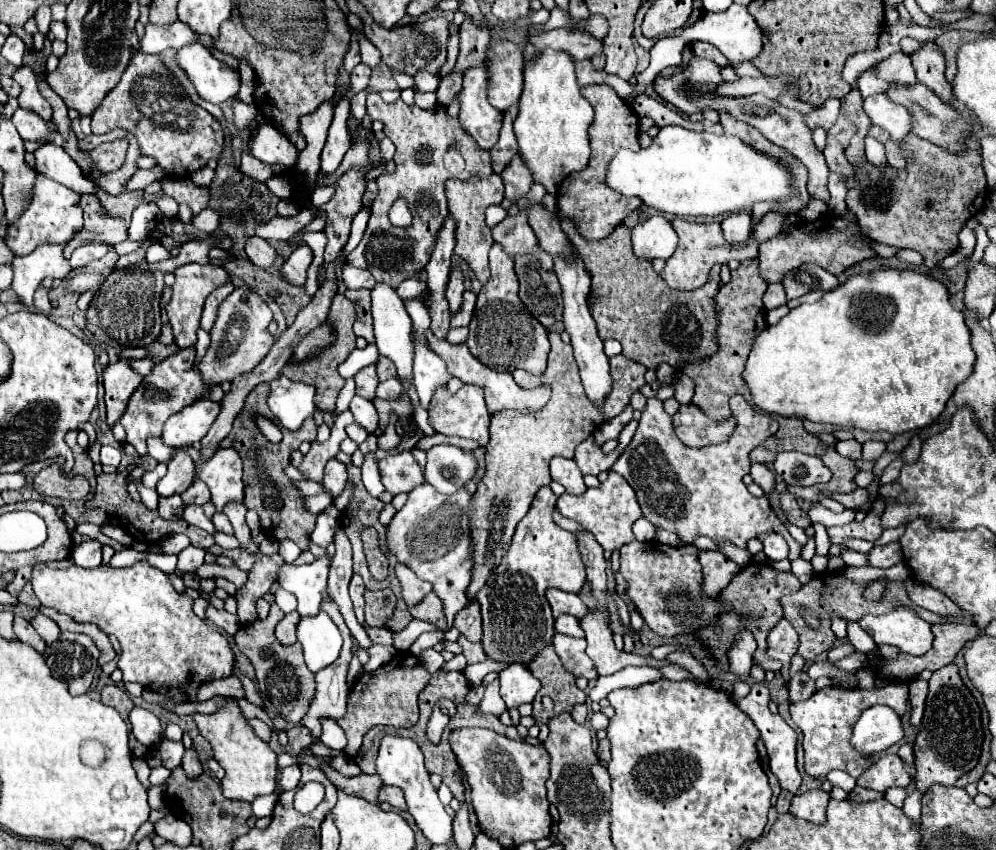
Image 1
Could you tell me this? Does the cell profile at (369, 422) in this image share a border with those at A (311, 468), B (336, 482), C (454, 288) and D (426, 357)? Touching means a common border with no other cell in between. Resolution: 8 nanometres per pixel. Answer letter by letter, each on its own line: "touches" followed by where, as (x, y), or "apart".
A: touches (352, 414)
B: apart
C: apart
D: apart

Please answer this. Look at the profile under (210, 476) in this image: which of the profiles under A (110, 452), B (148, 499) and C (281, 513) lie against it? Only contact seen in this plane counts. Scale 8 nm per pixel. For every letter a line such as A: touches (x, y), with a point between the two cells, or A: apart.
A: apart
B: apart
C: touches (242, 467)

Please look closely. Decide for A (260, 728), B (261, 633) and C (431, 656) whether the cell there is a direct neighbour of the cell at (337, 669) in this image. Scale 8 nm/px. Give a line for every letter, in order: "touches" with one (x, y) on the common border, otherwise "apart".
A: apart
B: touches (311, 699)
C: apart

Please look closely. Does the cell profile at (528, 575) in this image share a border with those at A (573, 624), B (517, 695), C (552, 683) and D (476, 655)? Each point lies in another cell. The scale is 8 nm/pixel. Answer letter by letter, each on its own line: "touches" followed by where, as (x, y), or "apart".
A: touches (554, 625)
B: touches (518, 662)
C: touches (538, 654)
D: touches (483, 649)

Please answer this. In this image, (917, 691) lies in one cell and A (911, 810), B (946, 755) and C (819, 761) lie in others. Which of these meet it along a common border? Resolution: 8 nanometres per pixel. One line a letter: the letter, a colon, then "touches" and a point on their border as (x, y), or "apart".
A: apart
B: touches (924, 704)
C: touches (908, 693)

